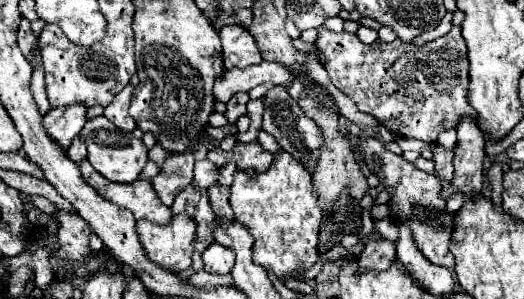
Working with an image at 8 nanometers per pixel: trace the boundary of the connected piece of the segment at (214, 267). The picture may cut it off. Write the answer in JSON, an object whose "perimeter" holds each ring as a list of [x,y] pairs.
{"perimeter":[[[212,243],[202,253],[202,259],[204,259],[204,271],[214,273],[214,275],[228,275],[232,271],[232,265],[234,265],[232,249],[218,245],[218,243]]]}

